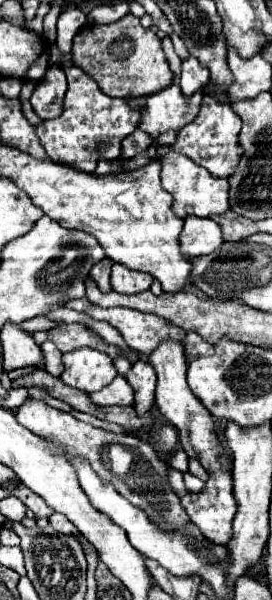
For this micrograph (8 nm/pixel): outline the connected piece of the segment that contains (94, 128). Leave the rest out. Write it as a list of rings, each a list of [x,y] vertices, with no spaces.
[[[56,45],[48,49],[50,61],[54,65],[62,65],[66,77],[68,77],[68,91],[64,97],[64,109],[56,119],[46,119],[36,125],[36,135],[46,149],[46,155],[54,161],[74,165],[80,171],[94,173],[98,161],[102,159],[118,159],[120,157],[120,147],[118,145],[108,145],[108,143],[118,143],[128,133],[134,133],[136,127],[140,125],[142,113],[140,109],[146,105],[144,99],[112,99],[100,91],[100,87],[86,75],[82,73],[80,67],[74,63],[62,63],[62,55]]]

